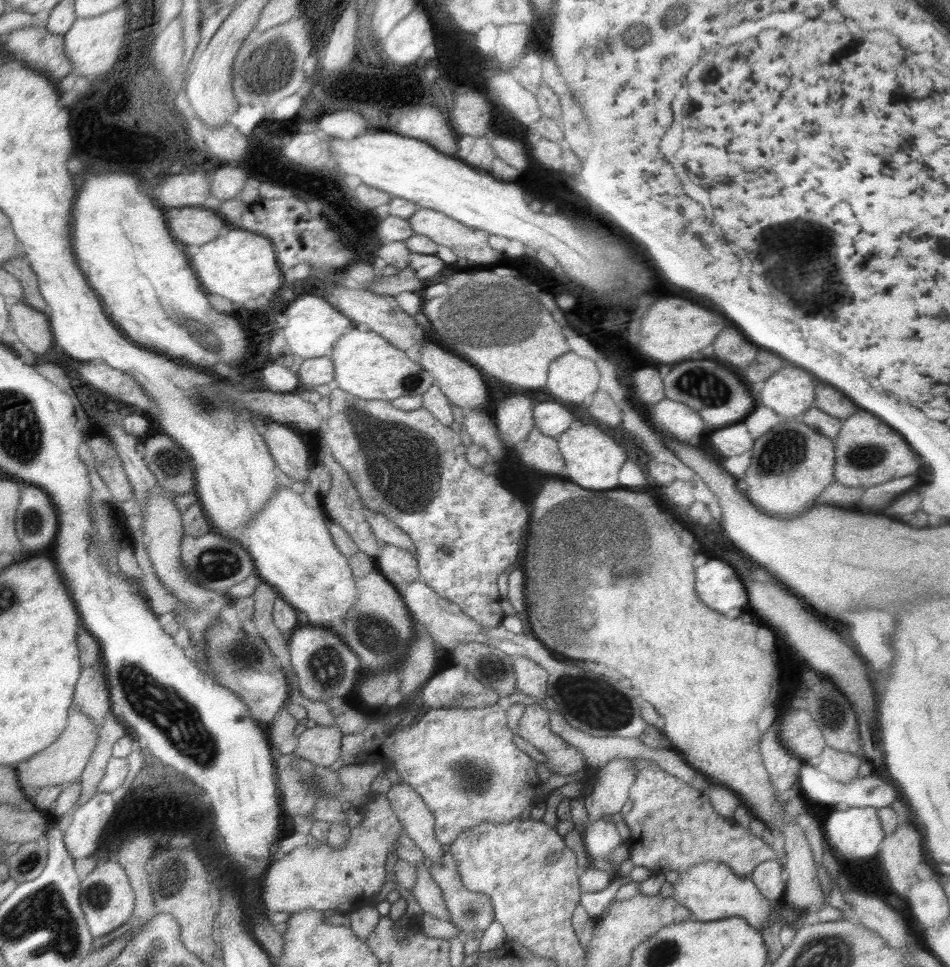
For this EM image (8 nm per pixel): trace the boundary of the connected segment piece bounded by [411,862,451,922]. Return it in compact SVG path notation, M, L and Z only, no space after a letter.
M423 862L417 864L415 868L417 868L417 880L415 880L415 886L411 888L411 892L421 906L421 914L431 914L439 922L451 922L447 904L443 900L443 892L431 878L429 868L425 868Z

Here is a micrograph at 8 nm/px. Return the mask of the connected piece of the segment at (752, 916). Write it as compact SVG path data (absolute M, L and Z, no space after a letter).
M721 862L697 864L697 866L689 868L687 872L681 872L679 882L671 884L671 886L675 888L671 898L675 898L681 906L687 906L685 910L691 914L691 918L695 922L715 922L715 920L725 920L725 918L743 918L745 924L751 926L751 930L757 930L757 932L761 932L767 924L773 924L777 920L789 924L795 930L799 926L807 924L805 918L807 918L809 910L805 910L805 912L795 910L783 900L779 900L779 904L769 902L757 890L753 880L739 878L737 874L731 872L731 868L727 864L721 864Z

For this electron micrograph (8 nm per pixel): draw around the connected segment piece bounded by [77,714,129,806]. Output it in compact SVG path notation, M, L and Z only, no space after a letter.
M107 714L103 724L99 726L99 738L91 754L91 760L87 762L83 774L79 776L81 796L77 800L77 806L83 806L87 800L91 800L97 794L97 784L101 782L107 770L107 764L113 758L113 744L125 734L129 734L127 726L119 718L113 718L111 714Z

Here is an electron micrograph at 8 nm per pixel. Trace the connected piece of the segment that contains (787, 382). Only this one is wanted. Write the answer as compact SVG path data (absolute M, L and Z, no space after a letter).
M781 368L763 382L757 400L779 416L795 418L815 406L813 376L801 368Z

